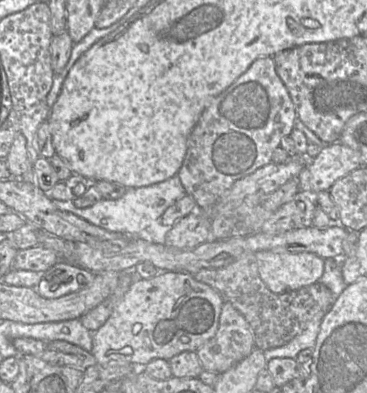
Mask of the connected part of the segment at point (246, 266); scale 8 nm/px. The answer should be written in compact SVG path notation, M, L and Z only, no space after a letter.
M248 253L223 268L201 269L191 275L212 287L224 302L231 303L242 314L252 329L255 347L262 351L288 343L303 332L318 313L326 315L335 302L331 291L320 282L282 294L271 292L259 276L255 253Z

